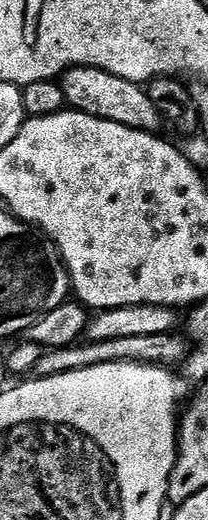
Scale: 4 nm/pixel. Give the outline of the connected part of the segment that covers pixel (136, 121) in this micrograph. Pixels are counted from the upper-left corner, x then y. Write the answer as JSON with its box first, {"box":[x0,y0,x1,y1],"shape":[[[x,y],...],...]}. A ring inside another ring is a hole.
{"box":[60,67,164,134],"shape":[[[76,67],[62,74],[60,84],[66,104],[73,112],[92,115],[96,119],[108,119],[124,127],[145,129],[153,134],[159,132],[158,128],[163,128],[164,122],[158,114],[158,108],[152,103],[149,92],[139,82],[120,79],[108,71],[92,67]]]}

